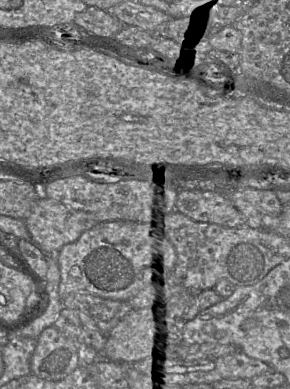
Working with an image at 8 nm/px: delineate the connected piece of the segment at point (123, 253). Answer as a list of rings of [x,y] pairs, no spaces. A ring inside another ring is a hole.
[[[108,221],[85,231],[77,241],[64,245],[57,254],[60,266],[59,295],[62,300],[74,292],[83,292],[105,299],[128,301],[147,285],[158,280],[170,280],[179,264],[179,248],[157,226],[133,221]]]

